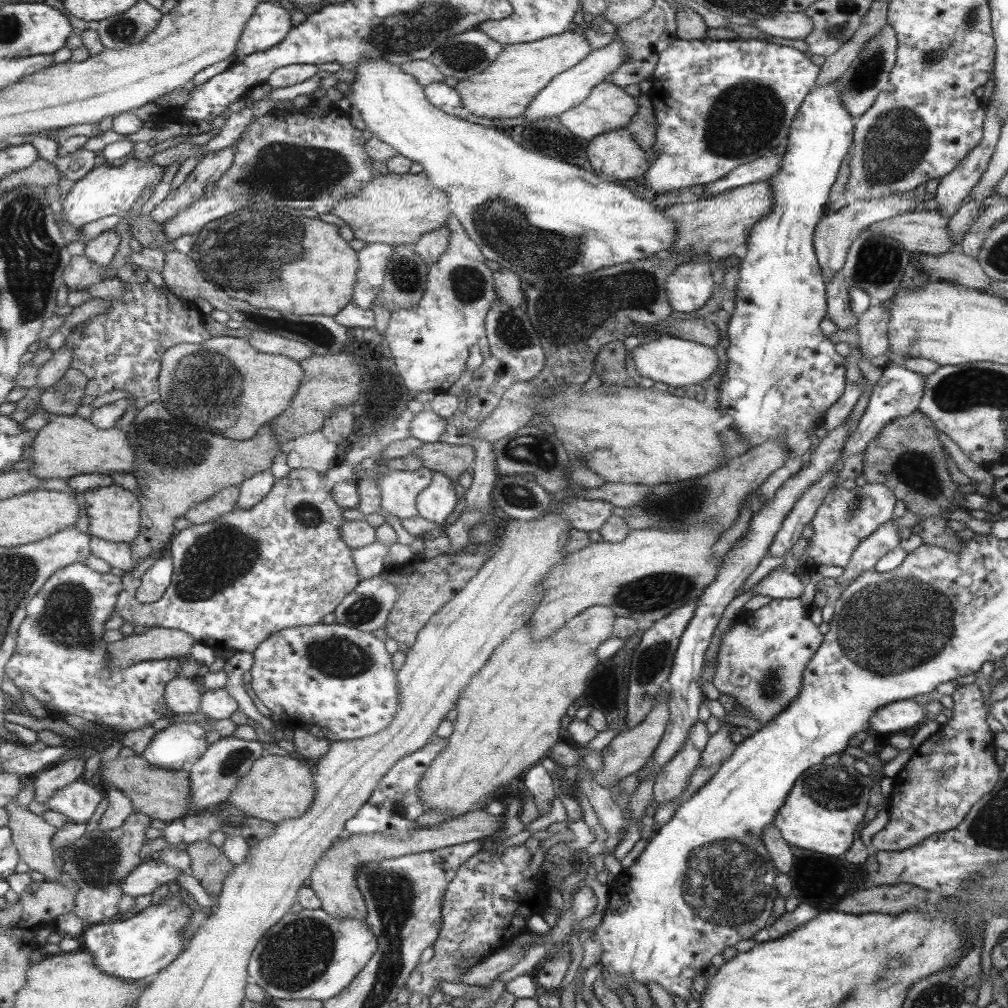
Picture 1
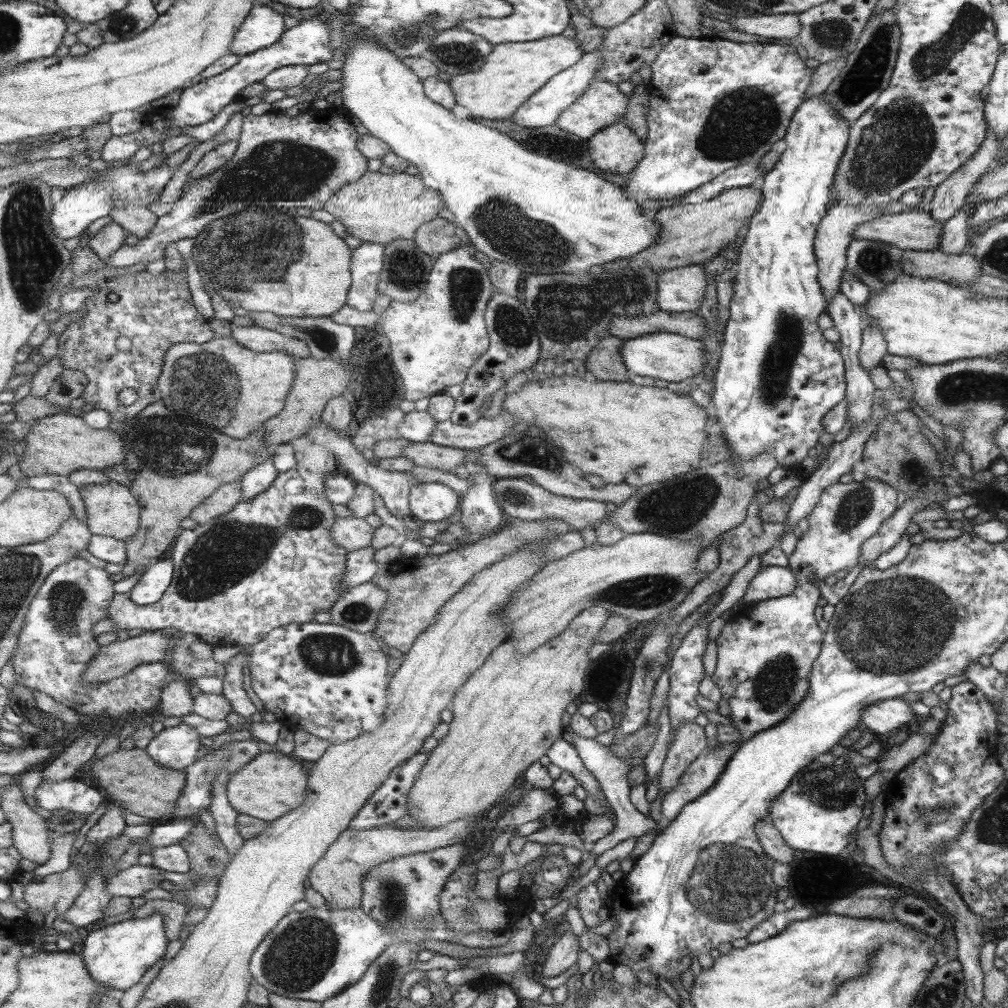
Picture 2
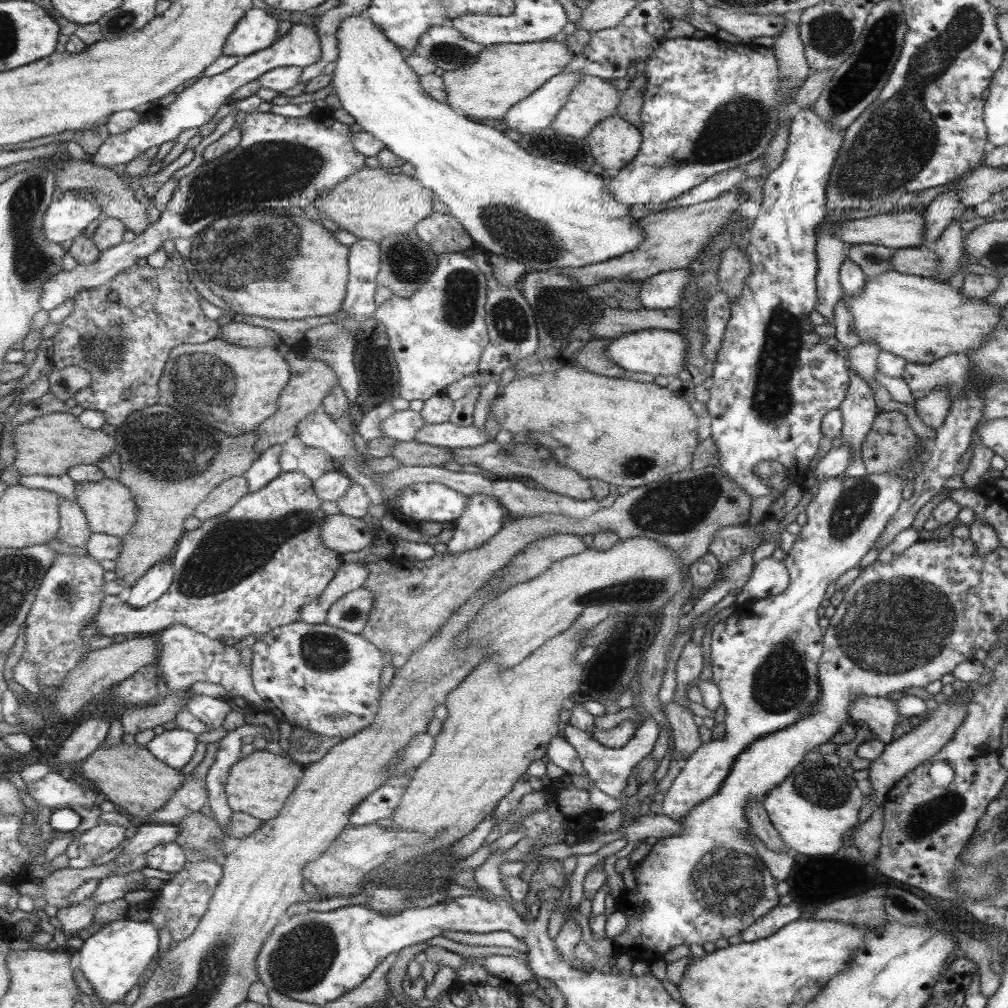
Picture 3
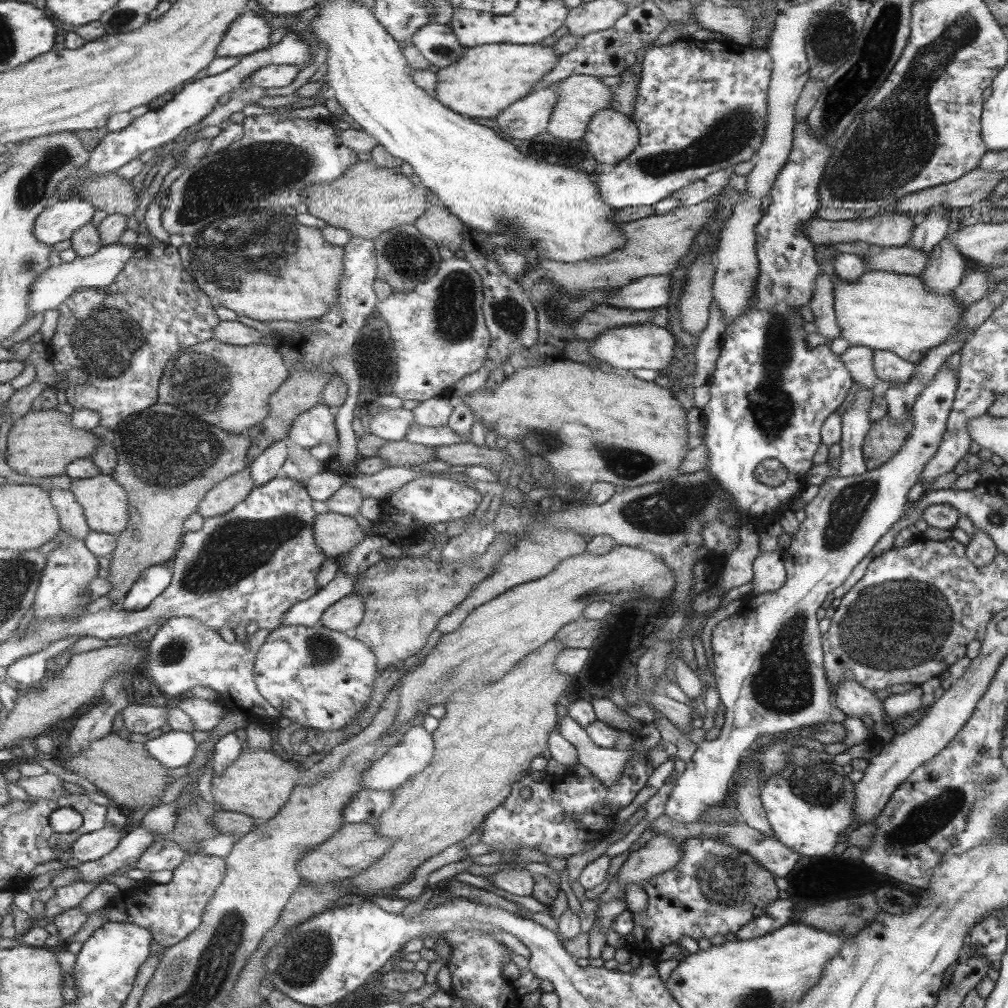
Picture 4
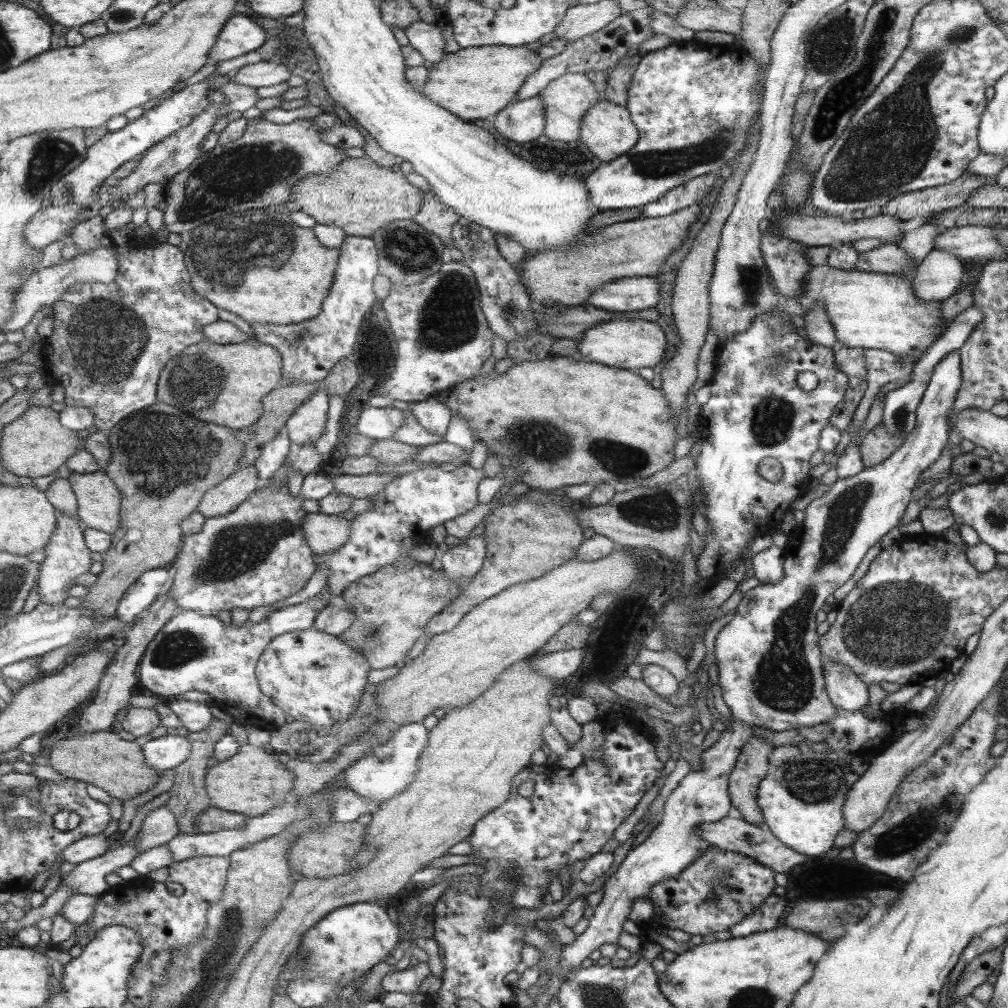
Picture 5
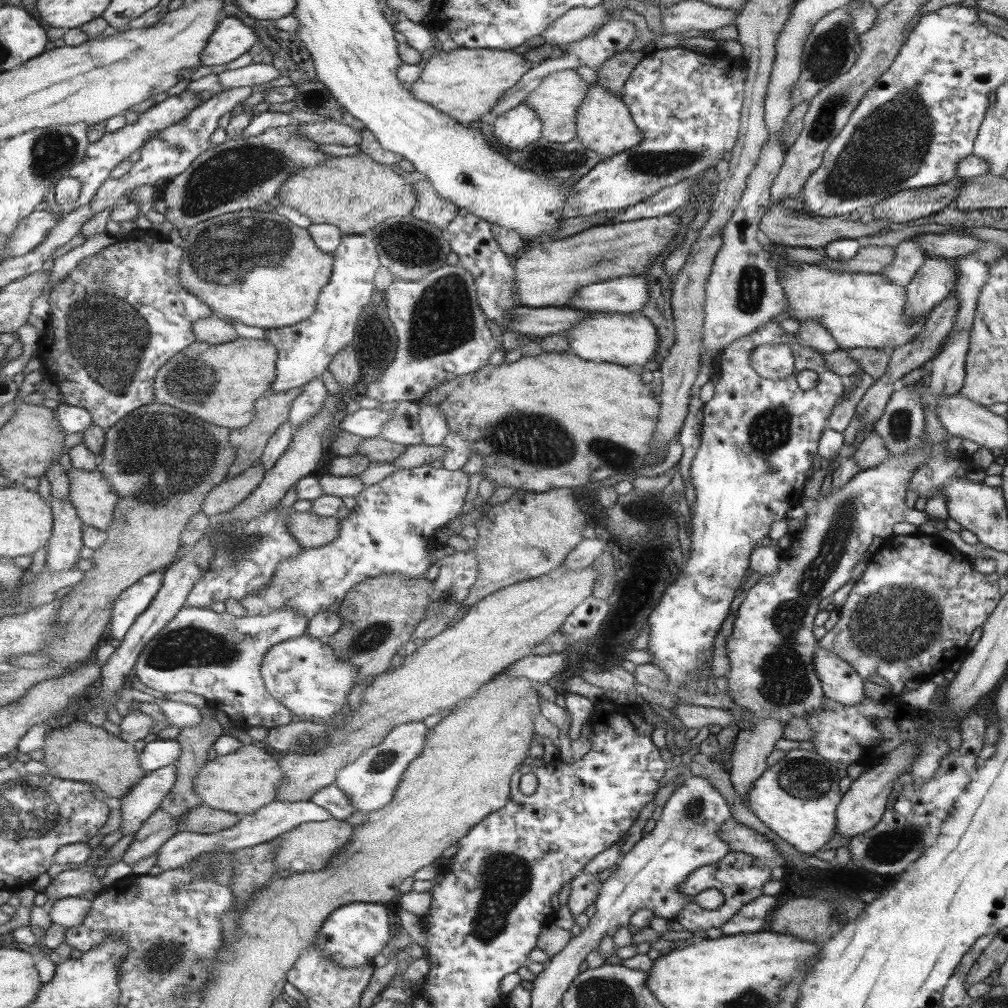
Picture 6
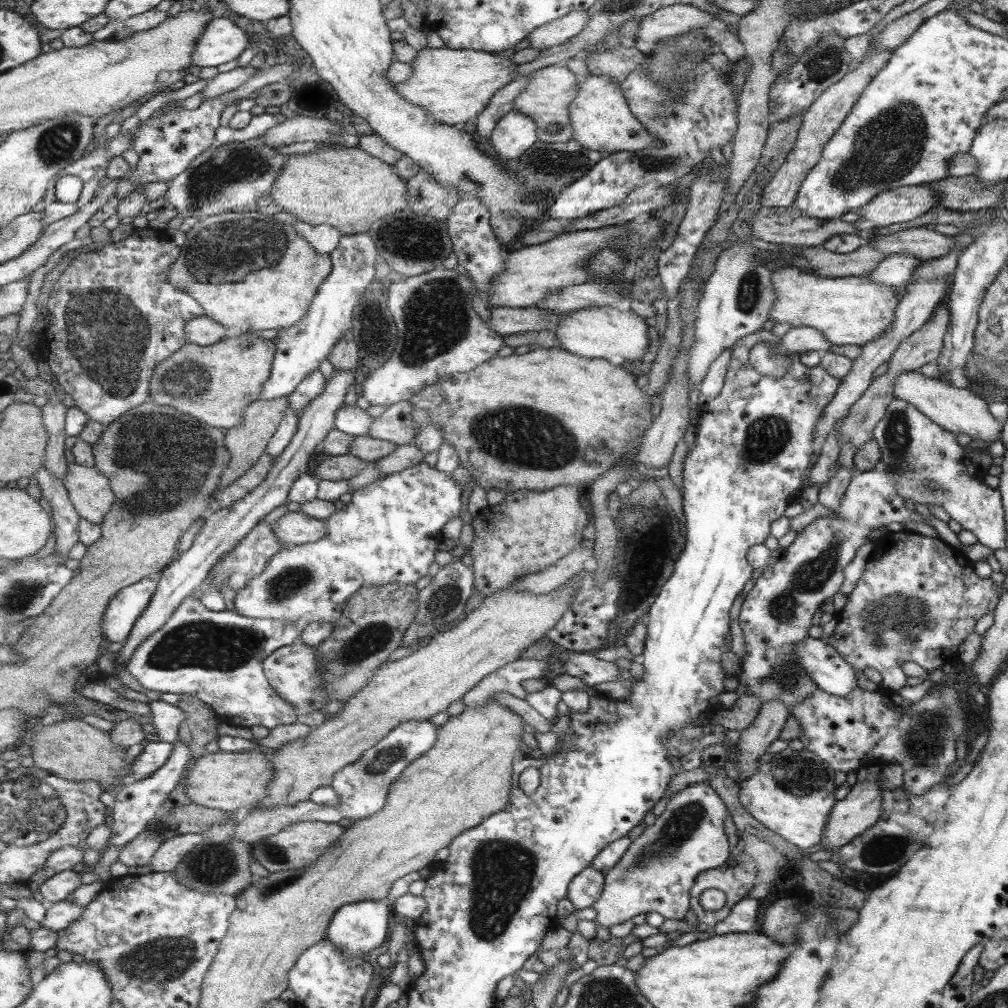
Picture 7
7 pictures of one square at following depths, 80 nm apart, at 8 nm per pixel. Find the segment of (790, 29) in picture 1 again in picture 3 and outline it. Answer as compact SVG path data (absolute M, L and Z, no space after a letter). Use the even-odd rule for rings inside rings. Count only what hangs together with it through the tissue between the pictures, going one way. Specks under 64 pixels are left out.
M715 6L707 7L705 18L715 23L721 30L740 38L743 43L749 43L759 36L775 37L786 24L785 18L781 15L739 14L726 9L717 9Z

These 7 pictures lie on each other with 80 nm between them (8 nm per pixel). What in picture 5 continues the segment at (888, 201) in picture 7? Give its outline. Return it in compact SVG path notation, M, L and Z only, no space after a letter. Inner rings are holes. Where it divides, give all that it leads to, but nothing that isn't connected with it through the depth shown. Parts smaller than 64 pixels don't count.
M964 171L955 181L923 190L901 194L882 207L880 215L909 220L916 216L929 216L965 205L971 192L981 188L990 178Z

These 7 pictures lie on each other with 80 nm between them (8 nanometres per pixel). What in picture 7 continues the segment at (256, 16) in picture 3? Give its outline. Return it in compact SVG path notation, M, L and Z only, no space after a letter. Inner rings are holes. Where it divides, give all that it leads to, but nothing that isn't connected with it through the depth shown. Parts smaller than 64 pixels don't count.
M217 18L210 22L198 40L193 53L194 66L215 67L237 60L248 47L249 36L229 18Z

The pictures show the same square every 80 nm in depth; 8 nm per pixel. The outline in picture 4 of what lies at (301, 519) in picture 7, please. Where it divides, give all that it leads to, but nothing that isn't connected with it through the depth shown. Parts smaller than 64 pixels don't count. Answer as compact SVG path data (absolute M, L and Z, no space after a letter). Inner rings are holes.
M334 512L318 514L314 529L316 543L328 557L334 558L352 552L368 535L367 528L355 518Z

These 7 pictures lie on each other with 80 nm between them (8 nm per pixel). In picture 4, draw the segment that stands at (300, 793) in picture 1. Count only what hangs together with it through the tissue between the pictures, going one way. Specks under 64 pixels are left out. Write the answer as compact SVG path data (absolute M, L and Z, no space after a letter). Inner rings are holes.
M249 747L221 776L213 777L211 793L223 810L240 812L258 821L275 819L291 798L303 773L291 761L285 761L271 750Z

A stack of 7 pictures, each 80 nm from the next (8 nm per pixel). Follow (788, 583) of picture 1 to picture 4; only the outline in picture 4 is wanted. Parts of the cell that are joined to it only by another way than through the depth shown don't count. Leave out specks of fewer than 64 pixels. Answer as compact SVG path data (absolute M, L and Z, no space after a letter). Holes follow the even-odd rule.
M777 548L771 553L760 553L752 562L753 587L750 592L761 594L762 592L773 592L781 588L786 579L784 562L781 560L781 548Z

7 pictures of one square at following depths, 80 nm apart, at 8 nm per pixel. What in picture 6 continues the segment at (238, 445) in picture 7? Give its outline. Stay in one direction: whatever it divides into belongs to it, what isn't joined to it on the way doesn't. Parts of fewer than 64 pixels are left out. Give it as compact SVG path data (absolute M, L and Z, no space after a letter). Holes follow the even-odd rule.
M302 387L286 390L285 392L273 393L269 392L265 397L261 397L256 402L256 420L251 422L249 426L232 431L232 443L237 449L238 457L230 468L227 480L237 478L238 474L245 472L248 468L255 466L262 460L267 444L271 437L290 420L290 412L294 402L304 393Z

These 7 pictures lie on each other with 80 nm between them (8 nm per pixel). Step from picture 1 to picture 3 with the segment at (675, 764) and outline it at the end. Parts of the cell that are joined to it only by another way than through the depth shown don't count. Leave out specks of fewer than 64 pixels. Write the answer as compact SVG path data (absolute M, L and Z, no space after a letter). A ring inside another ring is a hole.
M670 702L664 708L667 722L673 730L671 760L682 764L684 759L688 759L702 744L699 739L699 732L697 732L698 727L692 720L693 714L688 712L687 708L679 707L673 702Z

